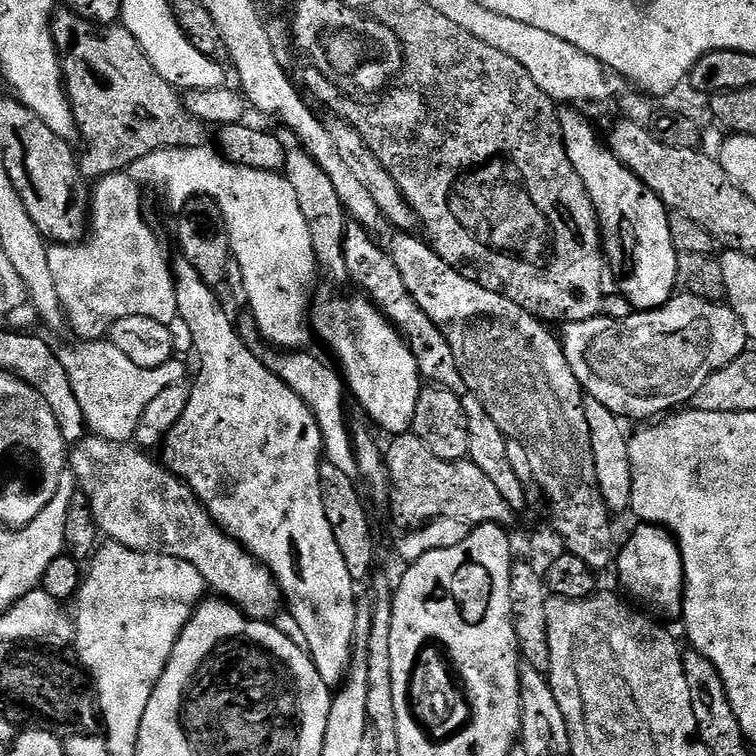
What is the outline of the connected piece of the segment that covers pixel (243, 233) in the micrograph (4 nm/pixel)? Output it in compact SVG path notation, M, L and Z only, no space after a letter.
M205 146L202 148L169 148L162 152L152 152L149 156L144 156L138 162L134 162L127 168L127 173L141 186L153 184L162 195L168 199L168 204L173 210L179 210L188 203L189 200L194 200L198 196L206 196L218 206L218 210L224 219L224 228L228 231L228 247L232 249L232 259L236 260L238 266L242 270L242 279L246 286L246 295L248 297L247 310L241 312L235 321L237 332L244 342L249 347L255 347L260 336L264 340L269 340L276 348L300 348L307 342L310 337L310 296L308 300L308 291L312 288L312 278L318 274L318 265L316 255L314 254L314 246L310 243L310 230L306 227L306 218L302 218L302 209L298 207L298 198L294 195L294 186L290 186L288 177L280 172L263 172L262 170L254 170L253 168L243 168L237 164L232 164L224 159L219 151L213 150L211 147Z

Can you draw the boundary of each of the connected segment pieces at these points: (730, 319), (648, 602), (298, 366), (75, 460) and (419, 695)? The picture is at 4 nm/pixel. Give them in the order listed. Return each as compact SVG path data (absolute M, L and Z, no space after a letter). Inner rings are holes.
M683 294L673 295L672 299L662 308L633 311L624 320L615 320L614 318L599 315L595 316L592 320L565 324L563 325L562 331L564 331L562 343L564 345L566 362L570 364L570 370L574 370L574 378L578 378L581 389L591 399L602 402L602 406L606 406L606 410L613 412L616 417L623 418L625 421L627 421L626 419L640 420L636 422L648 422L653 418L663 417L665 414L687 405L694 398L694 394L698 394L699 388L702 387L702 382L706 382L706 378L710 378L710 374L714 374L718 370L722 370L722 366L734 362L734 358L741 356L750 344L746 330L742 330L742 322L738 322L738 314L734 314L727 303L703 300L702 298L694 298L693 296Z
M639 523L638 527L625 542L624 546L616 554L614 569L618 572L618 578L624 593L635 603L640 605L649 615L662 622L676 621L683 617L684 612L684 563L681 560L680 548L667 529L657 524Z
M268 350L265 353L261 353L261 360L263 364L271 370L272 373L278 378L282 378L282 382L285 382L286 386L290 387L304 402L306 402L308 408L315 416L315 420L318 422L319 432L323 436L323 457L325 461L337 467L342 474L346 474L348 478L355 479L359 472L357 470L357 458L356 452L353 450L351 429L348 428L346 422L346 412L344 410L344 396L346 400L346 390L344 387L343 379L341 375L333 368L333 370L320 359L306 353L306 352L292 352L290 354L282 354L280 352L274 352Z
M93 434L70 448L70 476L76 479L75 487L83 492L90 502L90 510L94 510L96 525L109 541L120 543L135 552L157 552L163 556L182 558L182 562L190 562L198 574L202 574L205 585L212 588L217 597L248 614L259 614L264 618L272 618L281 611L282 597L280 588L264 564L255 560L236 540L228 537L224 529L217 526L210 513L202 506L198 497L190 491L183 480L169 472L163 463L151 460L147 451L141 450L135 443L108 441L104 437Z
M422 652L422 658L409 667L405 687L405 708L421 737L444 734L460 722L468 722L470 714L476 712L468 698L468 686L458 682L458 678L450 672L448 662L442 662L442 652Z

